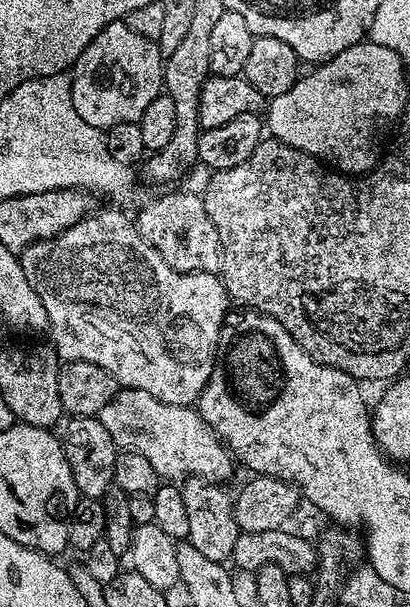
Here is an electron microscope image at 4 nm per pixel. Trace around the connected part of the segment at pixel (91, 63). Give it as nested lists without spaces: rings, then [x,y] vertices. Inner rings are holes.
[[[124,22],[110,24],[88,42],[80,58],[74,61],[70,101],[88,126],[105,130],[121,124],[136,124],[148,102],[163,91],[163,67],[164,57],[155,41],[140,38]]]

